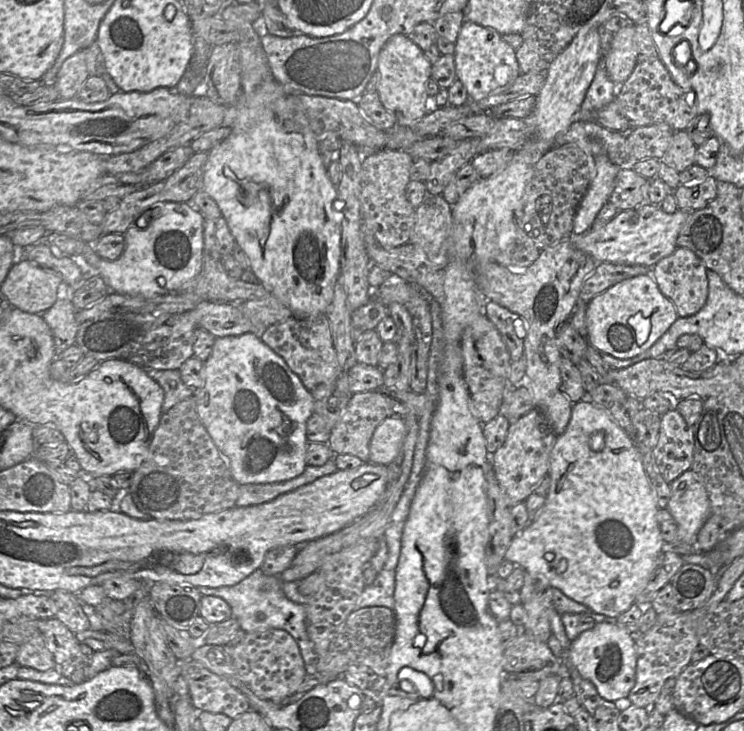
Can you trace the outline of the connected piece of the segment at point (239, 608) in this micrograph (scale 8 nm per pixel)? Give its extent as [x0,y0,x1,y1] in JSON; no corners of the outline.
[197,569,318,674]

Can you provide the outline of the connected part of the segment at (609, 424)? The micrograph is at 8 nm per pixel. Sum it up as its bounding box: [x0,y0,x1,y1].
[504,401,665,620]

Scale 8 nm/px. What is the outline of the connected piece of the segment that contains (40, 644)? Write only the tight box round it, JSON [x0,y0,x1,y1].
[16,634,57,671]

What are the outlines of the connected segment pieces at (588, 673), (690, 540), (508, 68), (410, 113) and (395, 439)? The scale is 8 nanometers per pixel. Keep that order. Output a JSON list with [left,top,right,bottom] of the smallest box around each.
[[568,621,637,702],[667,469,711,545],[455,20,521,100],[377,35,432,127],[368,414,406,465]]

